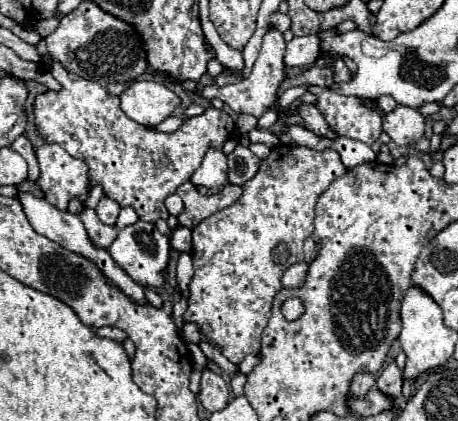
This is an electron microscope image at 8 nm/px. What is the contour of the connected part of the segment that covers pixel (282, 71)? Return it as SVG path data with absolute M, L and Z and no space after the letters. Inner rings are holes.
M270 31L266 33L264 41L262 41L262 49L260 55L254 63L254 69L250 73L248 79L242 79L234 85L226 85L226 87L216 87L216 85L206 85L200 95L206 99L214 99L220 97L232 111L236 113L250 113L254 117L260 117L262 113L270 111L274 107L274 103L278 101L278 87L284 83L286 79L286 65L284 65L284 51L286 51L286 41L282 37L280 31Z

